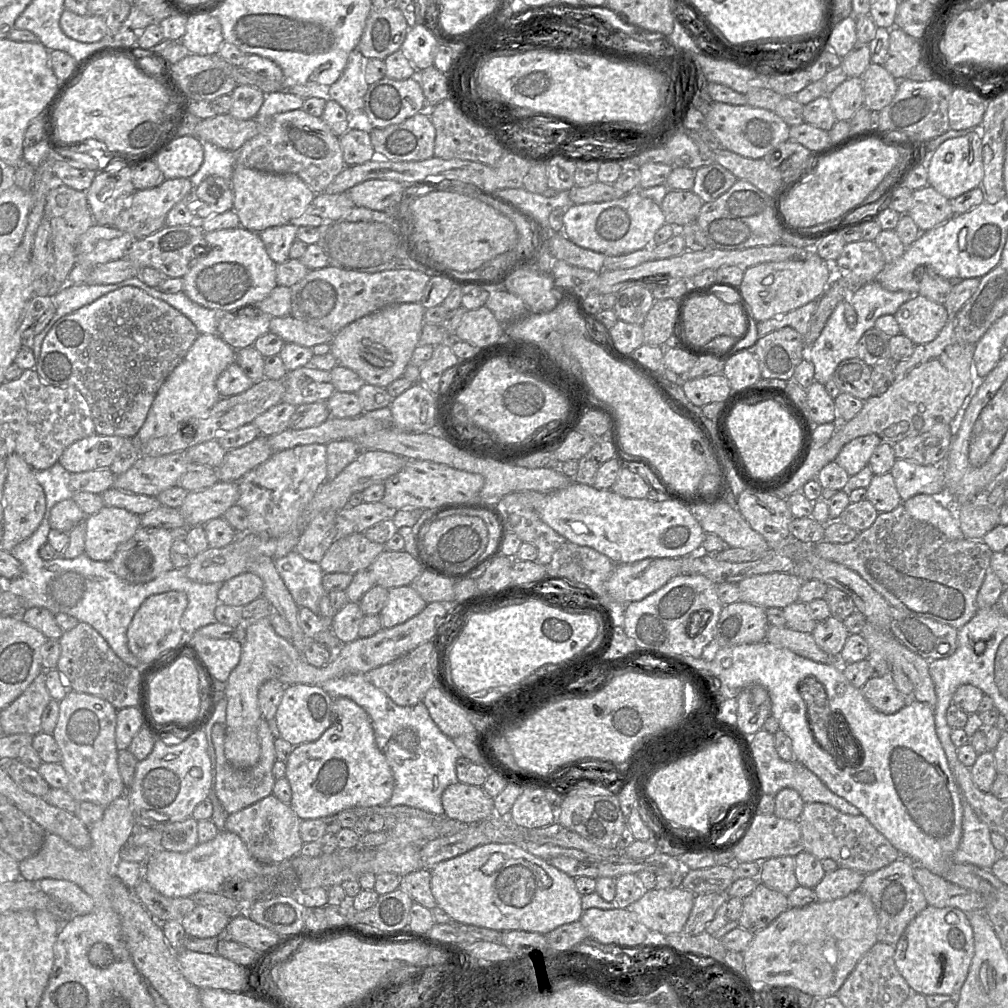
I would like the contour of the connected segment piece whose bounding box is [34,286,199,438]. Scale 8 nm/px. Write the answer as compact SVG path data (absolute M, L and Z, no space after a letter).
M124 286L56 321L43 339L34 370L47 385L72 386L82 393L91 410L95 434L134 438L158 390L198 335L191 320L176 308L135 286Z

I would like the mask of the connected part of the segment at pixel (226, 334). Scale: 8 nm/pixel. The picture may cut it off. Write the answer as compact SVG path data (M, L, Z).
M256 305L221 313L217 334L235 350L251 346L258 337L269 332L272 317Z

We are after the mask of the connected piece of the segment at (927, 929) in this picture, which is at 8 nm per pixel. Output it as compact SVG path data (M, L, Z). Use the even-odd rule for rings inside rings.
M927 906L906 927L895 945L894 962L912 992L951 995L961 990L974 956L968 914L954 907Z

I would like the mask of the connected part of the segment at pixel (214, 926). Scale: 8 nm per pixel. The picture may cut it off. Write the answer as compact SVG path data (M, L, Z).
M196 905L195 909L182 921L187 935L201 939L222 936L230 918L214 908Z

